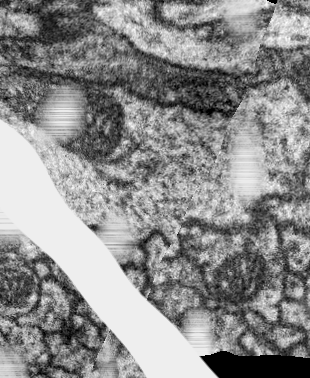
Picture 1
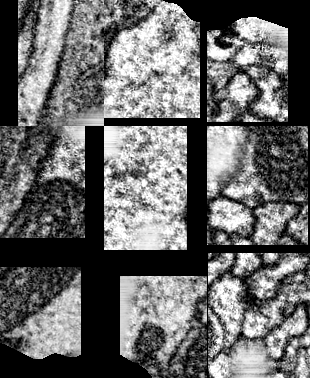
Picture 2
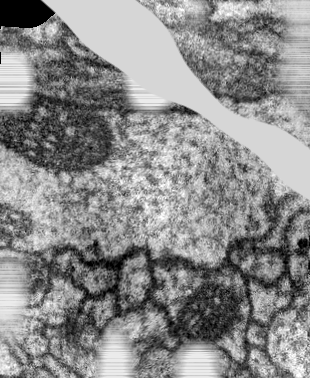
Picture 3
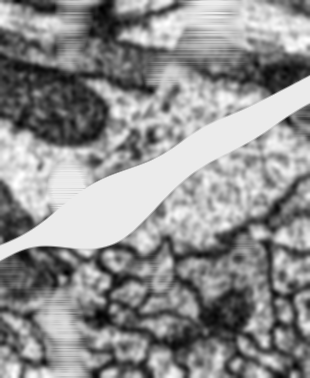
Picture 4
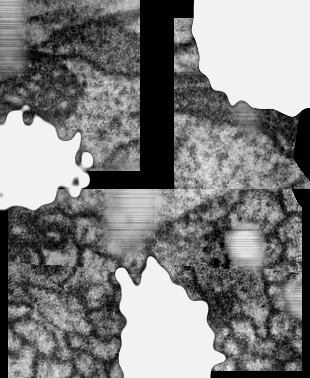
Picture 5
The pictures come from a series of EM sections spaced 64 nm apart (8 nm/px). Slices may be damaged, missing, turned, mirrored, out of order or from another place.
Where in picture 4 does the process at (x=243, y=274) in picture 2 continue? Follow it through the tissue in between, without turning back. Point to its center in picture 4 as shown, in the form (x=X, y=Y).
(x=134, y=294)

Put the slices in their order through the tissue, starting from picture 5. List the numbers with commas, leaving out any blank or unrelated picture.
5, 4, 1, 3, 2

